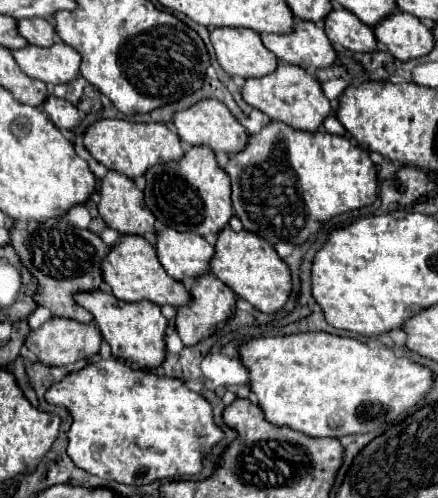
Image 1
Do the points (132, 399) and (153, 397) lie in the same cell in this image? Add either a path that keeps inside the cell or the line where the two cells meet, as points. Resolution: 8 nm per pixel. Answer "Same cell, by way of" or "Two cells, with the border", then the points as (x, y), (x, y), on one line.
Same cell, by way of (143, 399)

